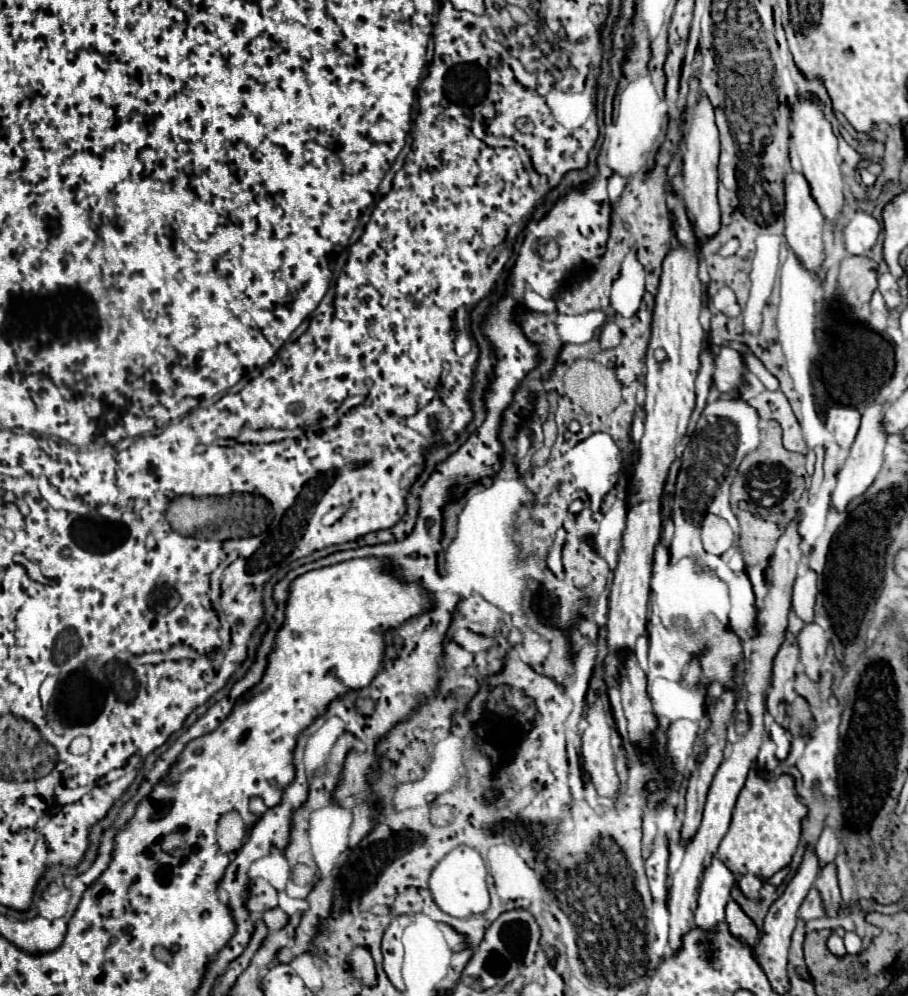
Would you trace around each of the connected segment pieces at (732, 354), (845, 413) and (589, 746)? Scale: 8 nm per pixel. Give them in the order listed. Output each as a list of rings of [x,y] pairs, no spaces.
[[[721,347],[719,355],[715,357],[715,373],[713,383],[721,393],[733,393],[743,383],[747,371],[745,371],[745,359],[739,351],[731,347]]]
[[[831,407],[827,411],[827,431],[835,437],[837,445],[849,449],[859,429],[859,411],[853,407]]]
[[[601,689],[595,691],[595,701],[589,703],[589,711],[587,711],[587,723],[589,727],[585,729],[583,737],[581,737],[581,753],[583,753],[583,771],[589,775],[589,781],[595,785],[597,795],[601,797],[613,797],[619,787],[619,775],[615,771],[615,757],[613,757],[613,747],[611,747],[611,725],[607,721],[607,713],[603,709],[603,697],[601,697]]]

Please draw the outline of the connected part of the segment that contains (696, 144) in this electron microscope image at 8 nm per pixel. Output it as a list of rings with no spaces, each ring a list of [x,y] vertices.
[[[701,97],[687,121],[685,157],[683,157],[683,205],[693,215],[693,231],[697,237],[709,237],[719,231],[717,161],[719,161],[719,135],[713,119],[713,107],[707,101],[707,97]]]

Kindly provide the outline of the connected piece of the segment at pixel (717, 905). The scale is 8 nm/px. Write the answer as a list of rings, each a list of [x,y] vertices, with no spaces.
[[[713,859],[703,877],[699,907],[695,911],[695,927],[715,931],[715,927],[725,921],[725,905],[729,901],[733,883],[733,873],[719,859]]]

